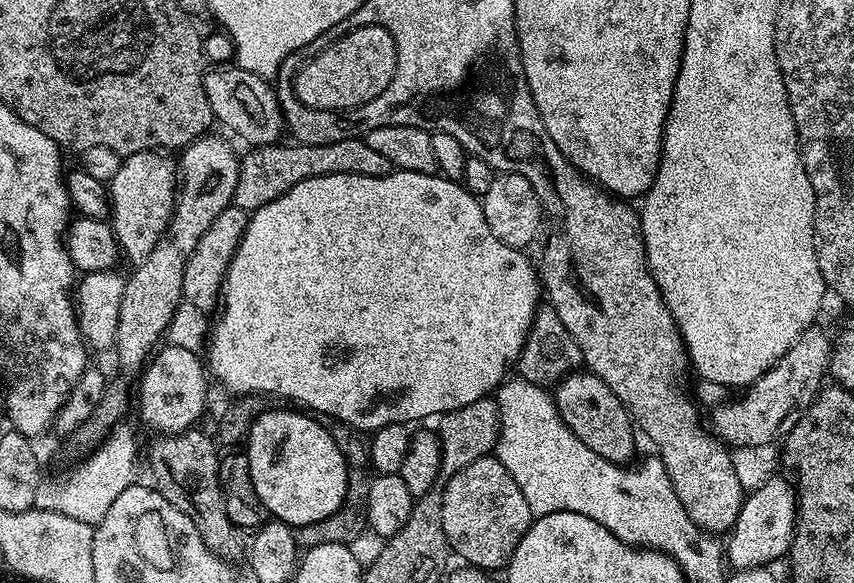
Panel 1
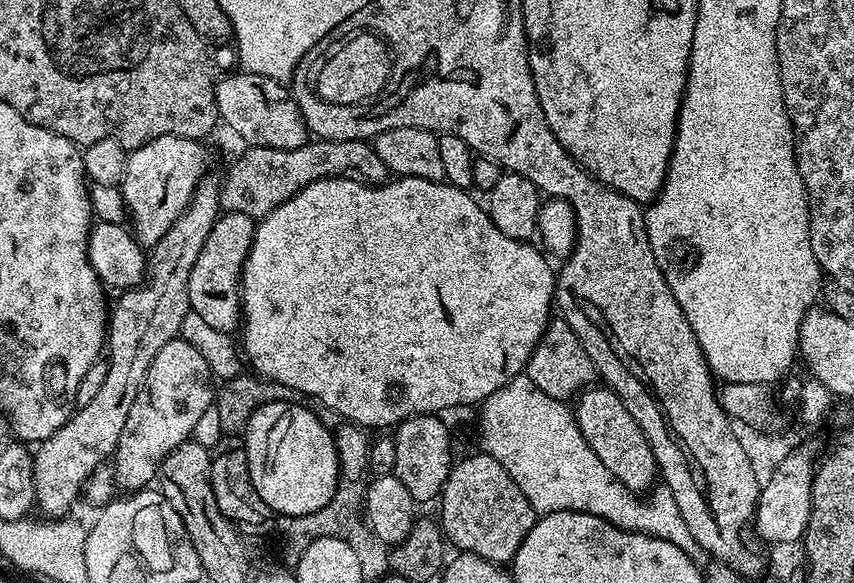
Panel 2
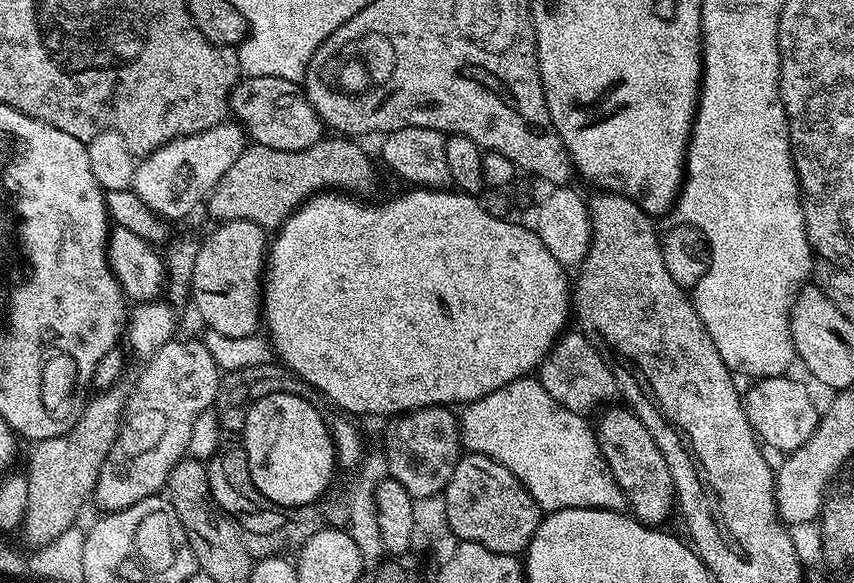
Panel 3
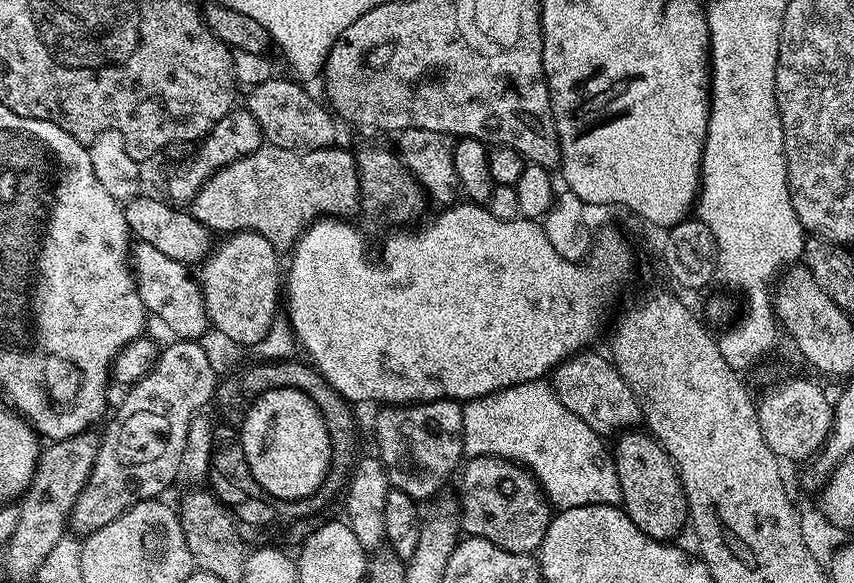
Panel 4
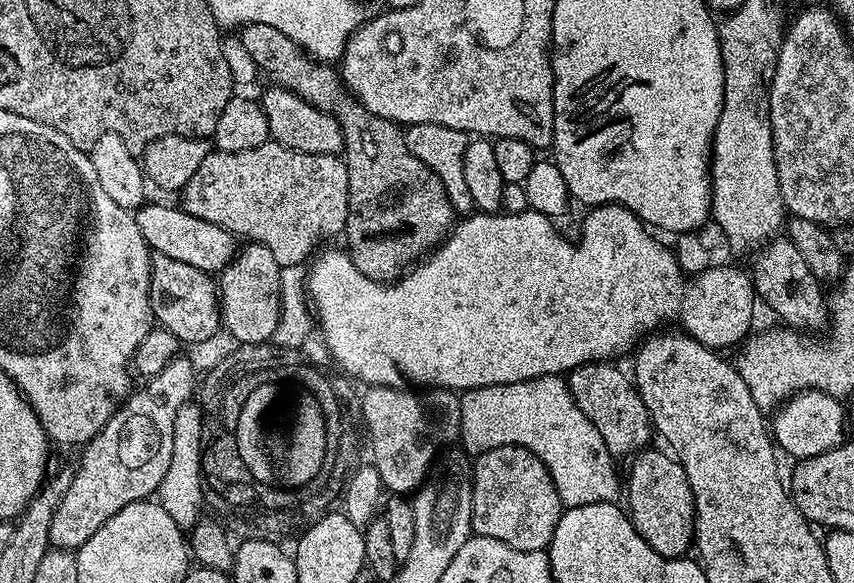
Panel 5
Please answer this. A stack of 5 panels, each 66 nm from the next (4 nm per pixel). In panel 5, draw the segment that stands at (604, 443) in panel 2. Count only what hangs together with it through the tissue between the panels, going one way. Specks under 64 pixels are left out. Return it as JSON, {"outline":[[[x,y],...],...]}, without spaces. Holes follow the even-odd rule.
{"outline":[[[649,446],[642,452],[631,457],[632,469],[626,476],[626,511],[632,517],[632,524],[646,538],[646,542],[658,554],[663,556],[684,556],[687,548],[691,549],[694,544],[694,533],[696,530],[696,507],[694,506],[694,494],[690,490],[690,482],[686,478],[686,470],[682,467],[675,455],[667,451],[659,452],[655,446]]]}

